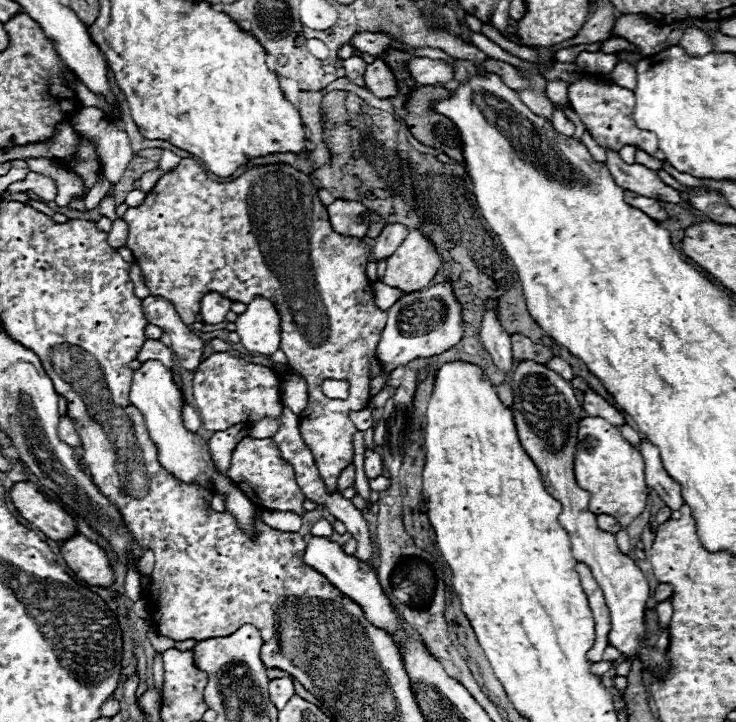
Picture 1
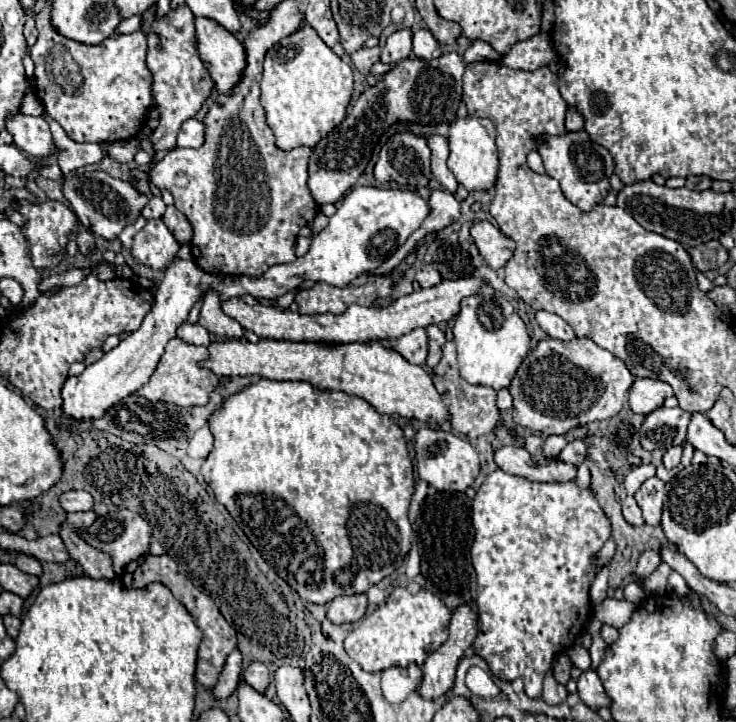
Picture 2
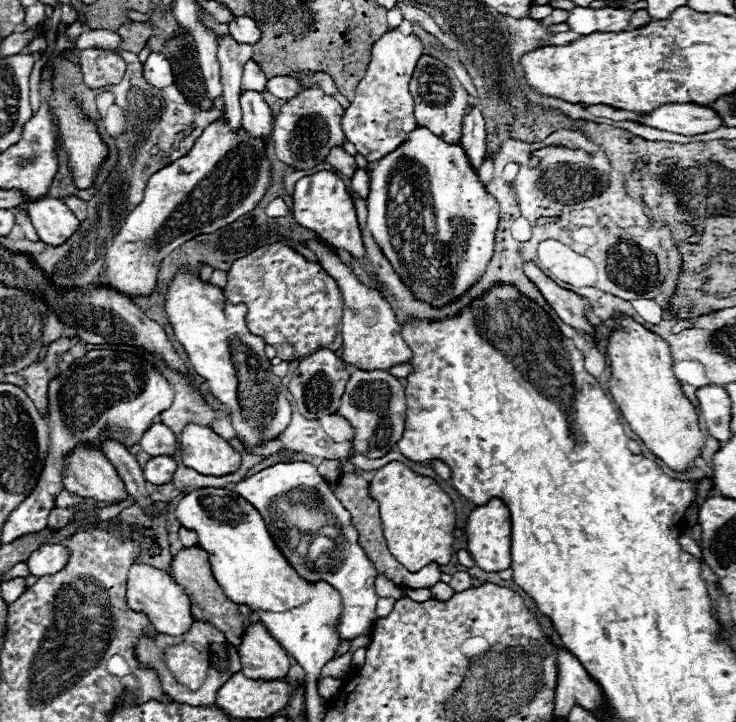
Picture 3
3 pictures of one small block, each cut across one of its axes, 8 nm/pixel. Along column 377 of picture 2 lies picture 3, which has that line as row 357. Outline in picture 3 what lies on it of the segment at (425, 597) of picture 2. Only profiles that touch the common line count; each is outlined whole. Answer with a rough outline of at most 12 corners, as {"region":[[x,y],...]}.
{"region":[[622,318],[610,396],[674,472],[702,454],[696,408],[666,340]]}

